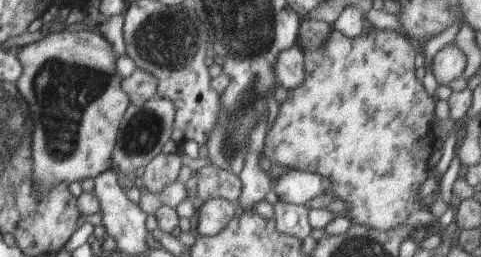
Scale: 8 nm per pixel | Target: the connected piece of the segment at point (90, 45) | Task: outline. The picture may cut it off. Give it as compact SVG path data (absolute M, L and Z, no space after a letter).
M64 30L24 45L16 57L22 63L22 75L16 81L16 89L24 91L24 99L28 99L36 123L36 147L33 147L35 188L46 191L60 182L70 185L87 177L94 179L110 169L113 165L112 149L124 111L128 109L129 97L120 87L120 75L116 72L118 57L112 45L98 32Z

